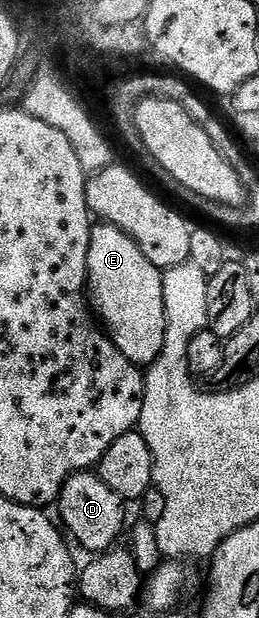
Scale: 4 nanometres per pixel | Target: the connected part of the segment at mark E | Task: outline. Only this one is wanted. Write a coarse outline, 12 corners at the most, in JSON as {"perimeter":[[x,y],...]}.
{"perimeter":[[117,226],[92,227],[90,298],[141,368],[166,336],[164,276]]}

